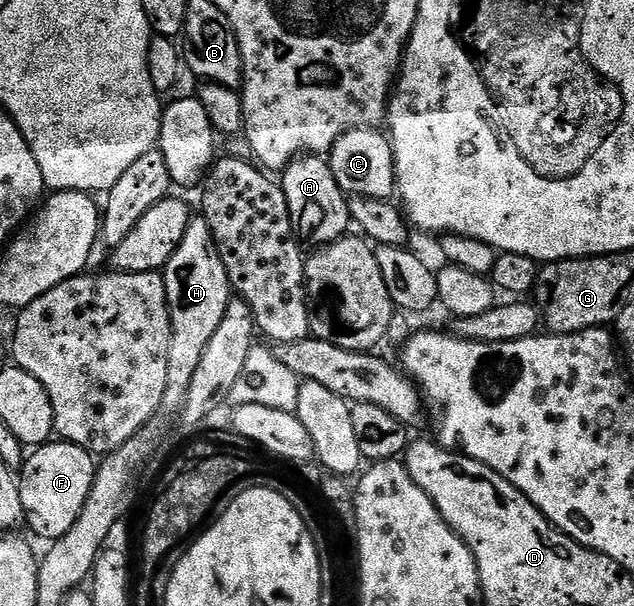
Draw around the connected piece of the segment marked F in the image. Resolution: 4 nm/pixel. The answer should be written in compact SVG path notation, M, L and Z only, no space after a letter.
M52 439L47 443L33 448L27 454L26 460L18 473L18 484L22 495L22 507L27 528L32 528L40 537L45 537L45 542L57 541L82 515L82 507L86 507L86 499L92 490L92 484L96 478L98 461L87 449L78 447L74 443L63 439Z

